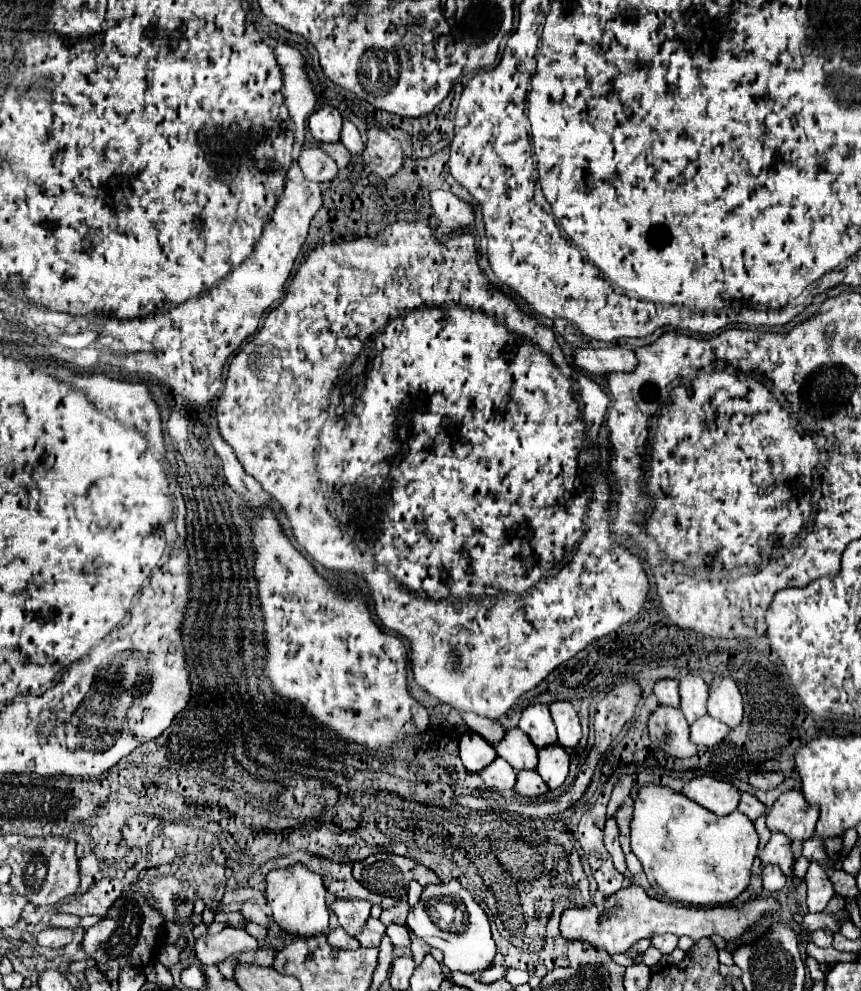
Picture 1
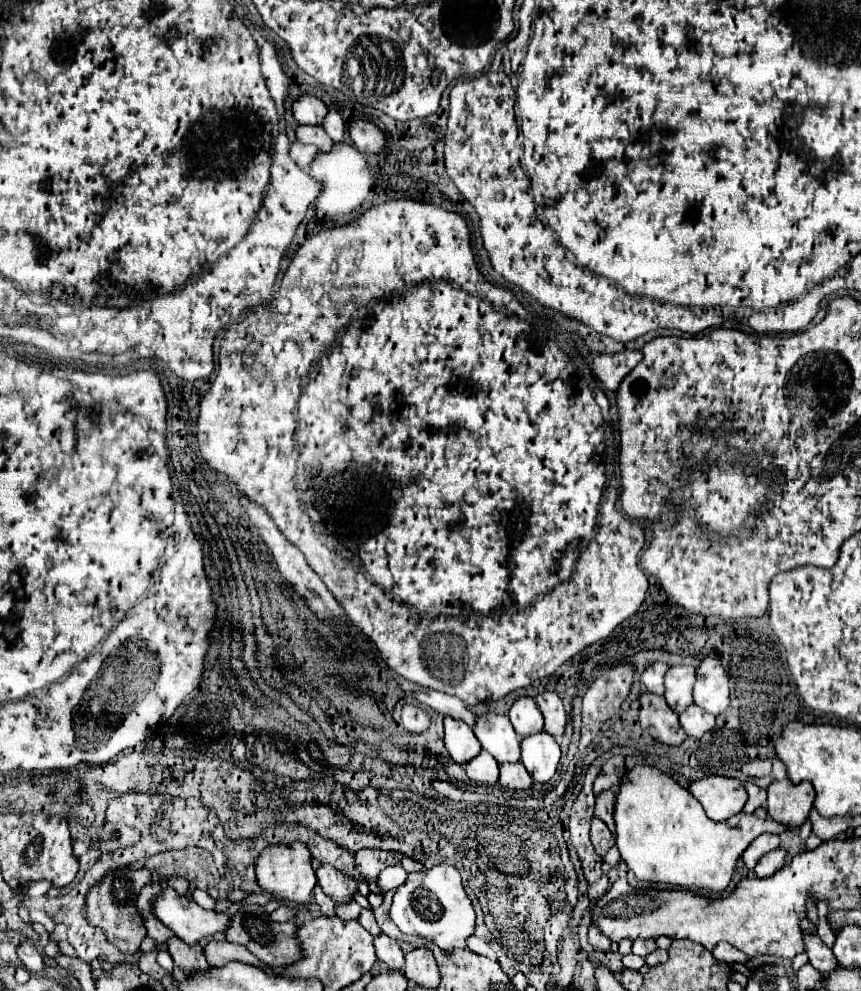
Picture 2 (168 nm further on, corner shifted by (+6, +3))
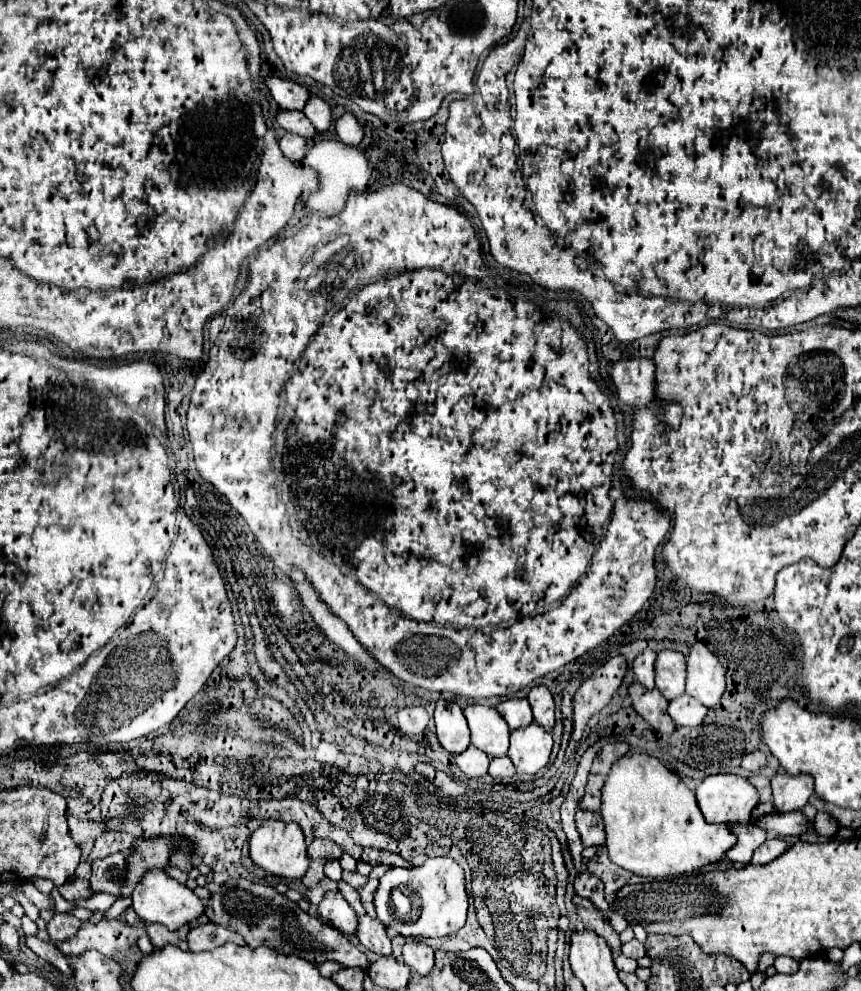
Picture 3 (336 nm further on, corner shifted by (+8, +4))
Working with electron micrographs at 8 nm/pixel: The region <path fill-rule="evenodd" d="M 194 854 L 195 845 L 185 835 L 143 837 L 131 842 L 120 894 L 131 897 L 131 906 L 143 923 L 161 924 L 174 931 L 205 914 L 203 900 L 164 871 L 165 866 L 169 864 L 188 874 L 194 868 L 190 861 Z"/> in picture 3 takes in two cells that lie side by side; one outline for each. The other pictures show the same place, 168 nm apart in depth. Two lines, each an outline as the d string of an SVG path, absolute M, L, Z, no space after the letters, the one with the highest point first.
M185 835L134 839L126 856L126 873L120 894L131 897L137 881L151 868L163 870L169 864L188 874L194 868L190 861L194 854L195 845Z
M151 868L144 872L137 881L131 894L132 908L138 914L143 923L161 924L169 930L178 930L181 926L188 925L192 920L197 920L204 915L204 902L200 900L194 891L186 885L177 882L166 872L160 869Z

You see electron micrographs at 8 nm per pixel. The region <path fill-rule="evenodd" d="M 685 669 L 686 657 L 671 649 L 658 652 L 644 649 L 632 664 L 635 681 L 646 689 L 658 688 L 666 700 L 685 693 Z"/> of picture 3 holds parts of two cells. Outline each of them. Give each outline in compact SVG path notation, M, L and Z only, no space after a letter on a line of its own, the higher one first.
M644 649L644 652L634 658L632 671L635 681L645 686L646 689L655 688L655 669L653 664L656 661L657 652L651 649Z
M664 649L657 652L655 664L655 688L666 700L685 693L686 657L676 650Z

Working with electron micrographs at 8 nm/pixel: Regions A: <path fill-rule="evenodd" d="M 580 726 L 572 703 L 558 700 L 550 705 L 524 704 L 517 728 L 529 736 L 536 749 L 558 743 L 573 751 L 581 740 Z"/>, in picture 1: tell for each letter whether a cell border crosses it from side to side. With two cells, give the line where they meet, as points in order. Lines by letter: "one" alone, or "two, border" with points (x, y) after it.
A: two, border (548, 705), (547, 708), (556, 729), (557, 742)

